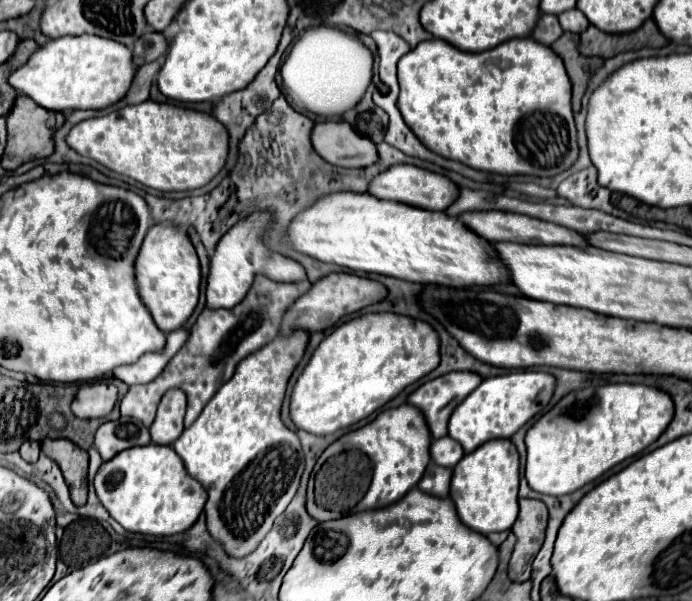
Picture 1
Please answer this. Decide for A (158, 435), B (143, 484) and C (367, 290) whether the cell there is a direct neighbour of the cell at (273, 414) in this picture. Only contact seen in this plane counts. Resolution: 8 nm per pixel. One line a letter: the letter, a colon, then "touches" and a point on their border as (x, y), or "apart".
A: touches (179, 436)
B: touches (191, 475)
C: touches (295, 330)

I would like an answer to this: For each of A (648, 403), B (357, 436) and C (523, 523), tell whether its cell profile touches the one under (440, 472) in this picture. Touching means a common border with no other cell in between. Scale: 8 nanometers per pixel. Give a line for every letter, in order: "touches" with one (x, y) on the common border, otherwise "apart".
A: apart
B: touches (423, 473)
C: apart

